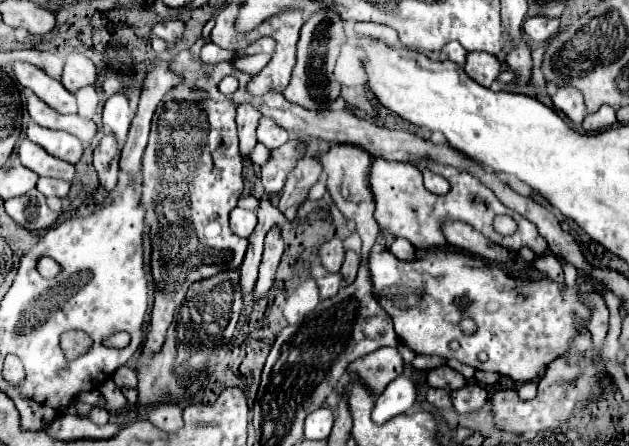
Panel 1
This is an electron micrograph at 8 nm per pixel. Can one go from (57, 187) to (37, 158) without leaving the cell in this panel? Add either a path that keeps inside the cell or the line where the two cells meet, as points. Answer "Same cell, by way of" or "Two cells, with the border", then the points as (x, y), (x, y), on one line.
Two cells, with the border (39, 177), (58, 178), (63, 179), (64, 181), (71, 182)

